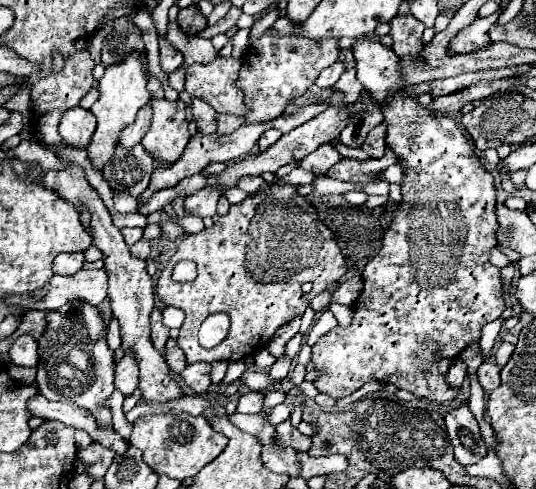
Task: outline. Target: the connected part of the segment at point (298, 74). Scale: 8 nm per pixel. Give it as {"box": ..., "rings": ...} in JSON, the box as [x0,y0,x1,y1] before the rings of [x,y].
{"box":[216,30,338,136],"rings":[[[270,30],[264,32],[252,46],[252,50],[244,56],[244,66],[240,70],[240,78],[236,80],[236,88],[244,92],[244,104],[250,110],[244,116],[232,114],[216,114],[217,130],[220,136],[230,135],[236,128],[244,124],[266,124],[276,120],[288,102],[302,96],[320,76],[320,72],[332,66],[338,60],[338,40],[304,40],[304,38],[276,38]]]}

